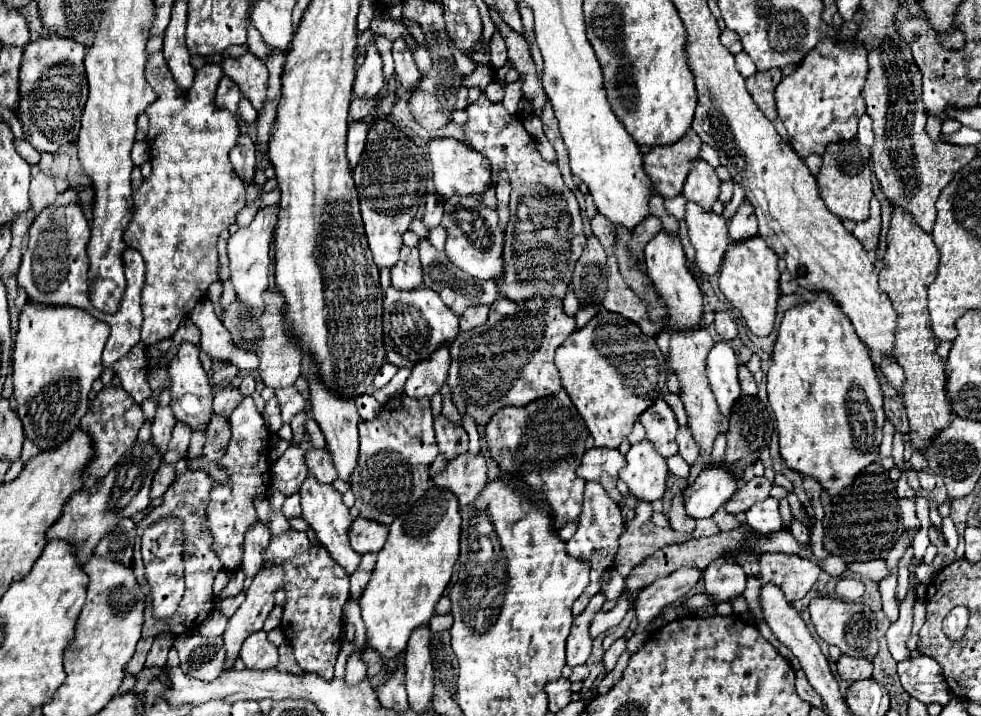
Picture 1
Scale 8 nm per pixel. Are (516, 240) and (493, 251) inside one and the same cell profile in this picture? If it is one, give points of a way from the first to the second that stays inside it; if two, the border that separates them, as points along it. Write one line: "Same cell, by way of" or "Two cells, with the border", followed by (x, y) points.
Two cells, with the border (496, 281), (500, 280), (505, 273), (504, 247), (506, 242), (504, 228)

